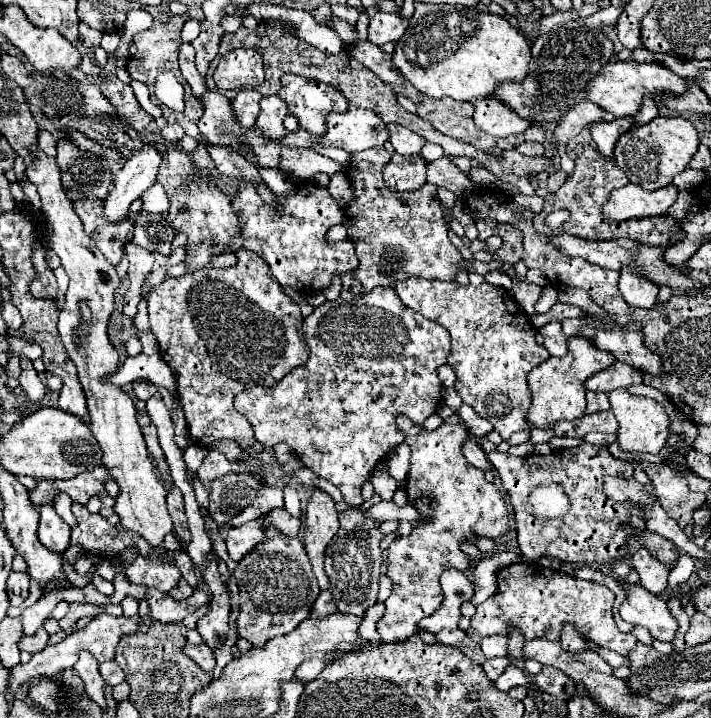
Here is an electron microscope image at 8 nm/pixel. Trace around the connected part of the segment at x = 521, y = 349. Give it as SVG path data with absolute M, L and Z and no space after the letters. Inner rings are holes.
M414 277L400 281L396 285L396 291L408 307L448 329L452 339L448 365L454 369L458 377L454 389L458 391L462 401L470 405L480 417L488 419L494 425L494 431L502 435L502 439L508 439L514 431L526 429L526 409L530 407L530 389L526 389L526 377L534 367L544 363L550 355L542 345L534 341L536 331L530 327L528 315L518 307L518 303L508 295L508 291L502 287L494 287L490 283L482 283L480 287L476 285L462 287L456 281L442 283L442 281L414 279Z

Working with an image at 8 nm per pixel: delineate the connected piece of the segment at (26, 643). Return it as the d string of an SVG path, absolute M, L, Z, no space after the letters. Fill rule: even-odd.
M38 629L38 633L34 633L32 637L22 637L18 647L20 651L28 651L28 653L38 653L46 647L46 641L48 641L48 635L44 629Z

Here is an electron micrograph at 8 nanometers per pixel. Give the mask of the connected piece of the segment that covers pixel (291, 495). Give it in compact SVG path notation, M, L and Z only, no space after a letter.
M284 487L284 507L290 511L290 515L300 517L300 499L298 493L290 487Z

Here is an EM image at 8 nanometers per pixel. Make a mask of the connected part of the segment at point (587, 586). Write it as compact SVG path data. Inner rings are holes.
M518 561L498 571L498 593L476 607L466 635L480 643L484 637L490 635L508 635L514 627L522 633L524 641L532 641L538 637L558 641L564 623L570 623L586 641L594 641L598 647L628 655L628 651L636 647L636 637L632 633L618 631L612 619L612 603L614 593L604 585L582 581L562 571ZM546 625L552 625L552 631L546 633Z

